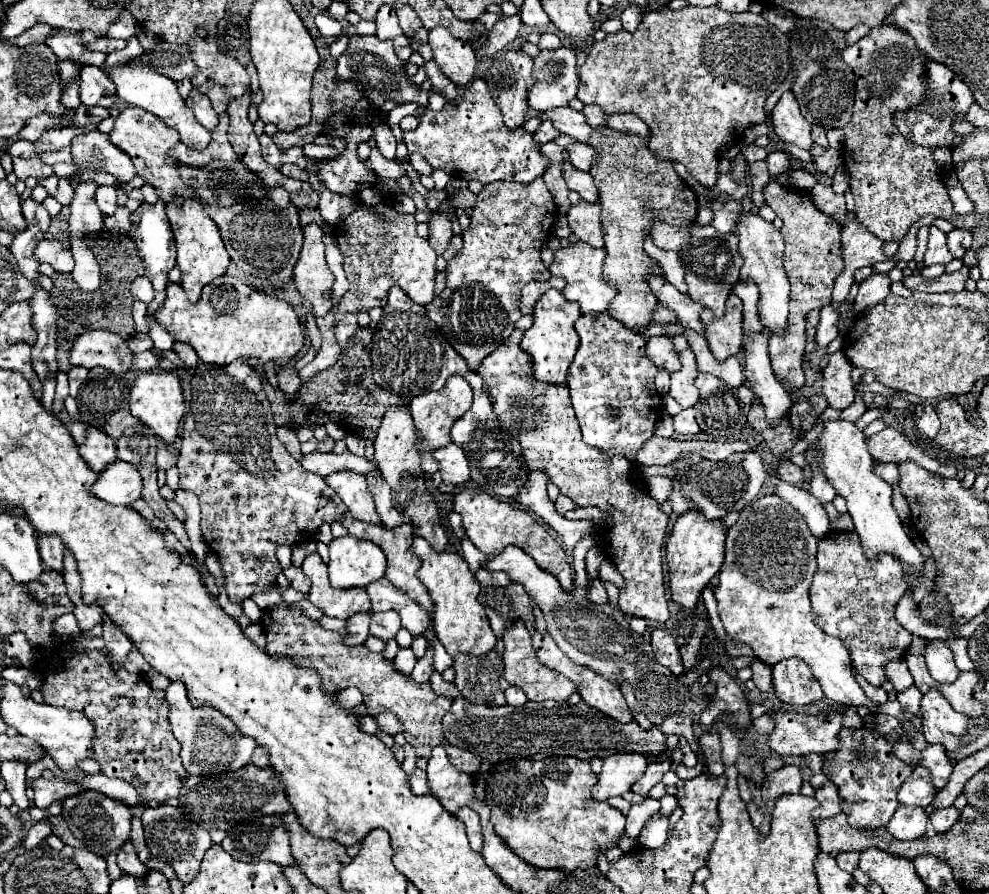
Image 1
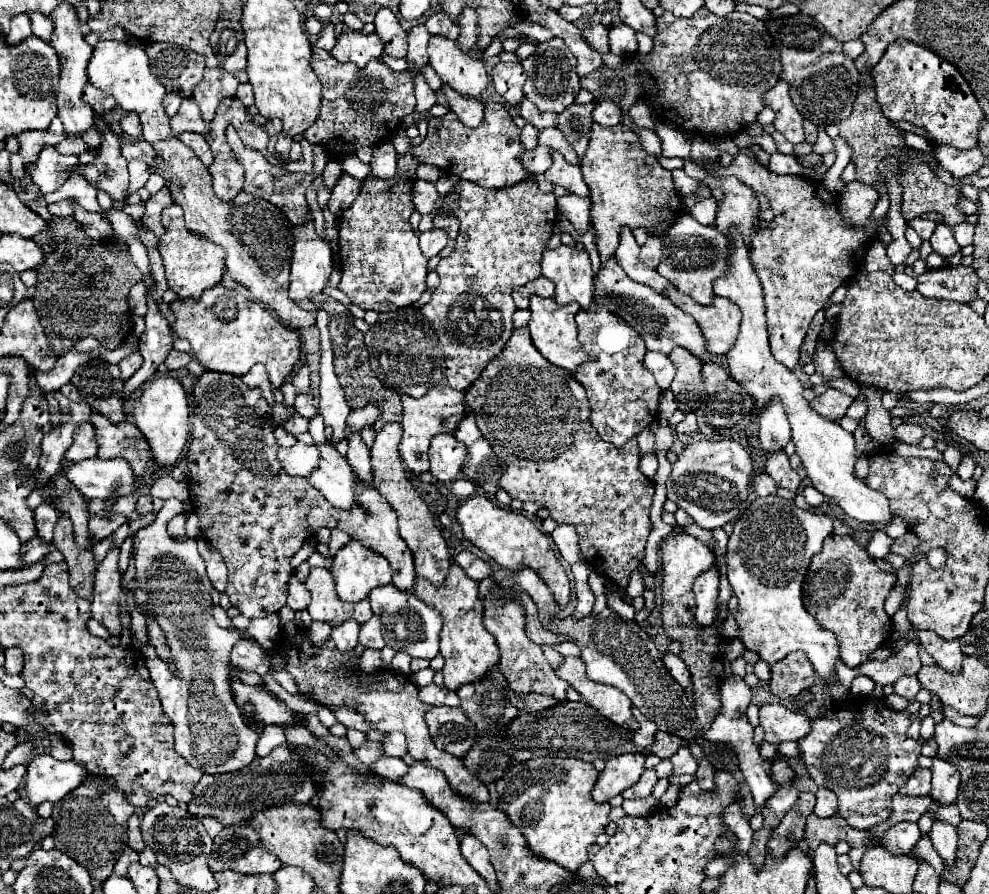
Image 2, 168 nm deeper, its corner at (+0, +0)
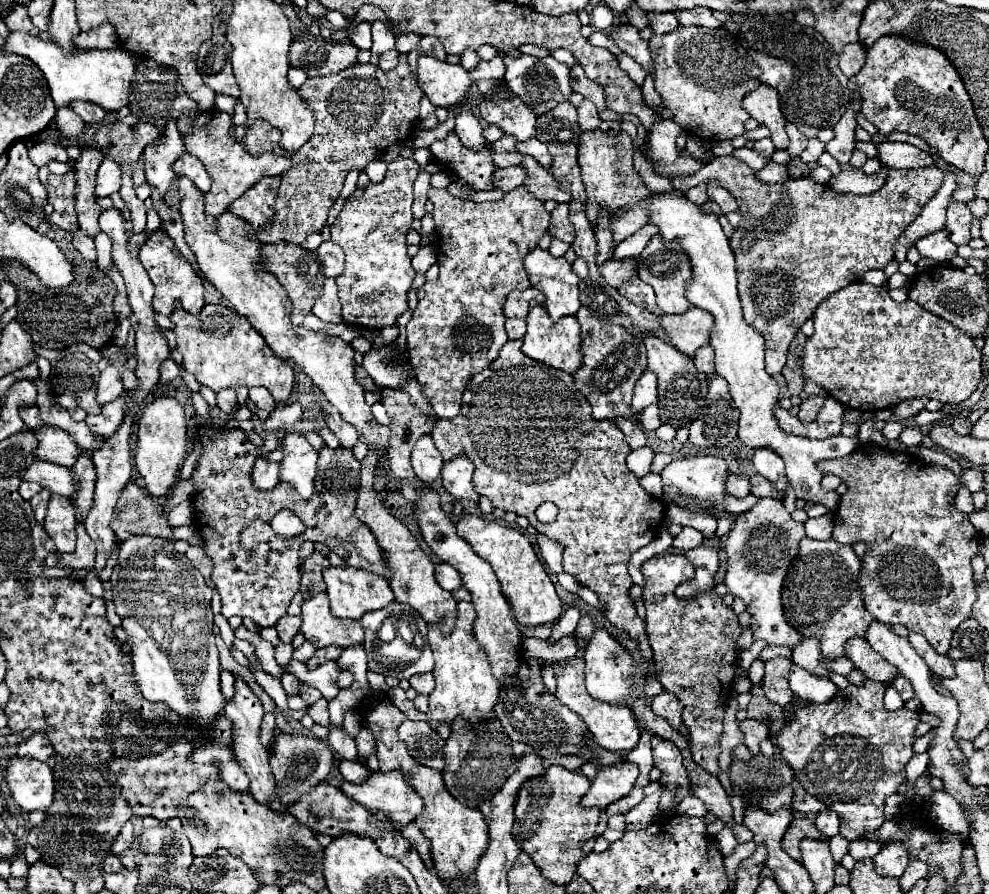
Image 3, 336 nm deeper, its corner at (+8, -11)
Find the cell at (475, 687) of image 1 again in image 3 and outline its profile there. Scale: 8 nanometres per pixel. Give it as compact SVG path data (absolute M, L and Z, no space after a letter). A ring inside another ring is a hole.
M460 719L454 721L452 735L444 745L444 761L446 767L442 771L442 779L452 797L456 797L462 805L478 809L484 801L490 801L494 793L498 793L500 785L516 771L516 761L528 751L528 745L512 741L498 719L486 721L484 725L468 727Z

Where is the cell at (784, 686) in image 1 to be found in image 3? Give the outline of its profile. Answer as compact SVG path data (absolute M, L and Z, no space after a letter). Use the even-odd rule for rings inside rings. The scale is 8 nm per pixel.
M776 657L776 659L766 661L764 665L766 665L766 673L764 673L764 679L762 679L764 695L776 705L790 703L794 699L794 693L788 685L786 675L790 673L792 661L784 659L784 657Z

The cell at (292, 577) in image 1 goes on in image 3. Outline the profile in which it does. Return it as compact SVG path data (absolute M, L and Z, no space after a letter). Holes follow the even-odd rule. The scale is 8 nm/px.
M284 615L284 617L276 623L276 629L278 629L278 637L280 637L280 641L282 641L282 643L292 643L292 639L296 637L296 633L300 631L300 623L302 623L300 617Z

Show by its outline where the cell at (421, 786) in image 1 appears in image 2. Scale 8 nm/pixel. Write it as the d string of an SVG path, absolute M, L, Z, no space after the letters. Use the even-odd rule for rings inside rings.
M384 756L380 762L376 762L376 764L372 766L372 772L398 782L402 776L406 776L408 764L406 764L402 758L390 758L390 756Z

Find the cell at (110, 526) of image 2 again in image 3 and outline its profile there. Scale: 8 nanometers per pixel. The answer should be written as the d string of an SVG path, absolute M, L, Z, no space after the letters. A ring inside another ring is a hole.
M83 525L76 526L77 543L74 553L64 553L58 557L48 555L46 565L56 565L56 567L70 567L70 569L94 569L94 542L86 533Z

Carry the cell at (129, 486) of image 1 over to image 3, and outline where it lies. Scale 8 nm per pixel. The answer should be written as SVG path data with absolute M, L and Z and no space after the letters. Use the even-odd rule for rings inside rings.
M36 459L20 477L22 481L36 481L42 487L48 487L56 495L70 497L76 491L76 481L72 479L72 473L60 465L40 461Z

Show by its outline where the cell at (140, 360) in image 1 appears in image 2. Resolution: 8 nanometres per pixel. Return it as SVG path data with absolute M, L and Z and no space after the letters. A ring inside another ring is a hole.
M136 352L136 354L128 356L128 358L124 358L118 366L120 366L120 370L122 370L120 376L122 376L124 380L128 380L128 378L130 378L130 376L132 376L140 366L142 366L142 356Z

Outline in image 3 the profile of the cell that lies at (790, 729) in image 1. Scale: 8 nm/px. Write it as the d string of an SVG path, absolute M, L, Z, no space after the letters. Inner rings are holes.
M744 719L744 721L738 721L738 727L740 731L744 733L744 745L748 747L748 751L752 755L756 755L760 751L760 741L768 739L768 727L756 719Z

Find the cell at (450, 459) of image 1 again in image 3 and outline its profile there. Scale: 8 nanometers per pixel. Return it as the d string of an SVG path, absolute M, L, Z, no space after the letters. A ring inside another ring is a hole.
M422 435L412 449L412 467L416 477L424 485L432 485L440 477L442 465L442 457L440 451L434 447L432 435Z

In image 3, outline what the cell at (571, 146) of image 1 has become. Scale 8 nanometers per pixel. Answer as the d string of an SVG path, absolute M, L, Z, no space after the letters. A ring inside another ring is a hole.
M532 137L532 139L528 139L528 141L524 141L524 143L516 143L516 151L518 153L522 153L522 155L530 155L530 157L534 157L542 167L546 167L548 169L548 165L550 165L550 161L552 161L552 155L548 153L548 147L544 145L544 143L540 143L536 137Z

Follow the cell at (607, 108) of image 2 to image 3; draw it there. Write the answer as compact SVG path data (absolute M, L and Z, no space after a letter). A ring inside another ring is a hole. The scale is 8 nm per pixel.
M584 99L578 105L578 127L580 131L594 131L600 125L600 117L598 117L598 109L596 105L592 105L592 101Z

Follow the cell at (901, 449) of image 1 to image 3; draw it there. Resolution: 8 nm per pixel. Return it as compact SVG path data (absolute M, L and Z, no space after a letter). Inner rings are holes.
M908 425L902 435L900 435L900 441L906 445L906 447L916 447L922 443L922 431L918 425Z

